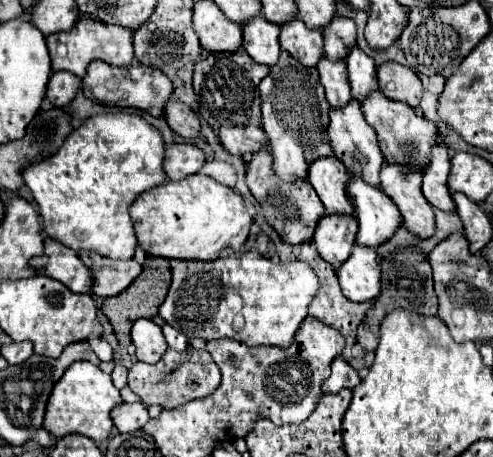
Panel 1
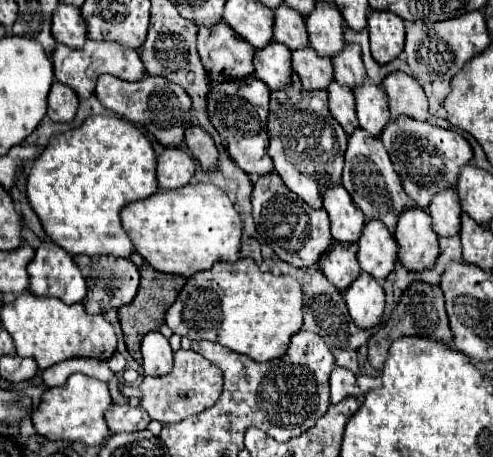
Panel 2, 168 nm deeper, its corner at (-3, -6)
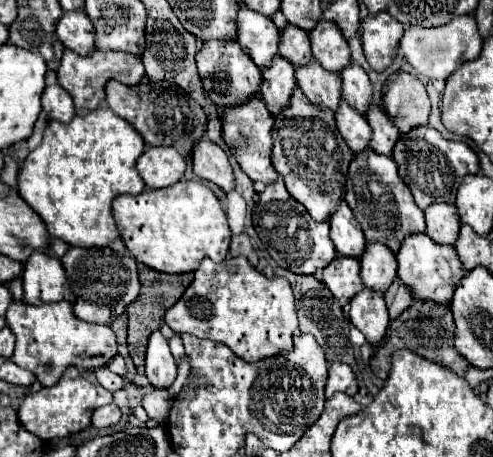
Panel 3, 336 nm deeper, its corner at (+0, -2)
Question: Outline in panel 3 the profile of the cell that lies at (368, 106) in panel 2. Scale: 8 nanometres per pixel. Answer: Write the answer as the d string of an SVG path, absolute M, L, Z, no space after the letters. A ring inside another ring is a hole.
M370 104L366 110L366 120L372 128L372 140L370 140L370 148L378 154L388 154L392 156L392 148L400 136L400 130L390 122L388 114L382 112L380 106Z

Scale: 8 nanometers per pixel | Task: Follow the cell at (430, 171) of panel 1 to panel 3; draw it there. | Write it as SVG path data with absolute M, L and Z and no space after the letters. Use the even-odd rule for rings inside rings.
M430 204L426 208L426 234L438 244L454 244L460 230L460 218L454 204Z

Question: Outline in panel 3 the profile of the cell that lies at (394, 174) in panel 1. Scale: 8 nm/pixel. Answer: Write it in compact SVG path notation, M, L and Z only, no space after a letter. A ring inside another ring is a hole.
M408 234L396 254L398 258L398 276L400 280L412 288L412 294L420 300L434 300L440 304L448 304L452 300L452 290L456 282L464 276L462 262L454 250L454 246L434 244L426 234Z

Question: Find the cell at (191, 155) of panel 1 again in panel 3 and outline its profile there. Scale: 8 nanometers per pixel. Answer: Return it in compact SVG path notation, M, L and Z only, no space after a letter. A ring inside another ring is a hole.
M146 146L136 168L148 188L166 188L184 176L186 160L170 146Z

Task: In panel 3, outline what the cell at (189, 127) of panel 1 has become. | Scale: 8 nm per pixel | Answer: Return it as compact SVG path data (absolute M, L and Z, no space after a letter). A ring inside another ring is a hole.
M200 138L192 150L192 162L194 162L194 174L198 178L206 178L218 184L224 192L230 192L234 188L232 166L228 162L228 156L218 144Z

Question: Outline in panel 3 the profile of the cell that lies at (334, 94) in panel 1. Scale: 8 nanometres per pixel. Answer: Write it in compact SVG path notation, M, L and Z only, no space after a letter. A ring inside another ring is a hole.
M340 100L338 112L336 114L336 126L342 134L342 138L346 140L346 144L354 150L360 152L368 146L372 130L366 122L366 118L362 114L358 114L358 110L352 110L352 106L348 106L346 100Z

